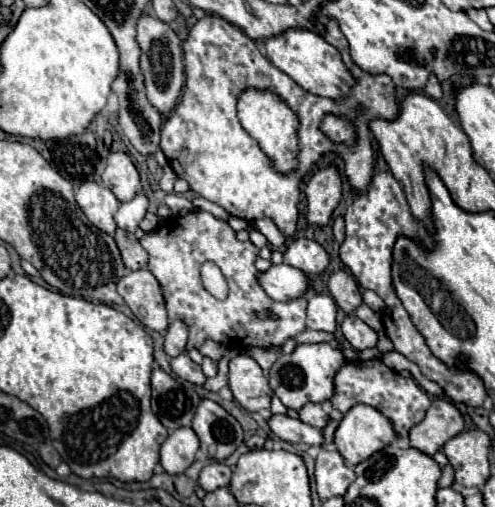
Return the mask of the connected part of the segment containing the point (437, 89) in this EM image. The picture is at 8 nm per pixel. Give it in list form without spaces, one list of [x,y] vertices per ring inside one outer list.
[[[432,74],[424,88],[424,93],[431,99],[440,100],[442,97],[442,88],[436,76]]]

